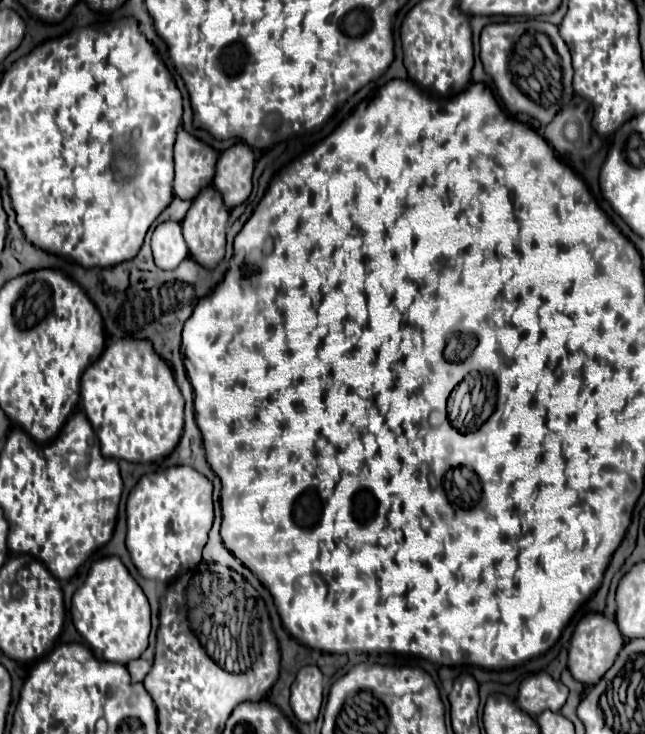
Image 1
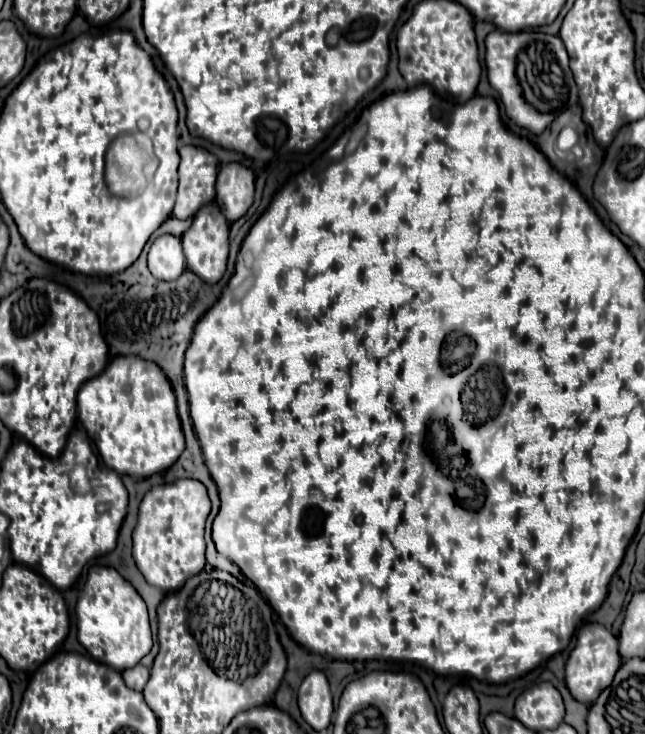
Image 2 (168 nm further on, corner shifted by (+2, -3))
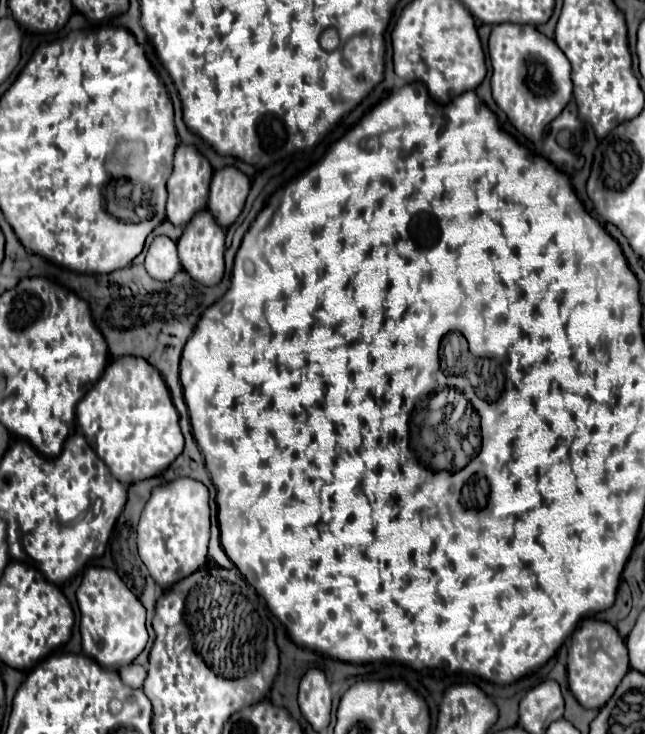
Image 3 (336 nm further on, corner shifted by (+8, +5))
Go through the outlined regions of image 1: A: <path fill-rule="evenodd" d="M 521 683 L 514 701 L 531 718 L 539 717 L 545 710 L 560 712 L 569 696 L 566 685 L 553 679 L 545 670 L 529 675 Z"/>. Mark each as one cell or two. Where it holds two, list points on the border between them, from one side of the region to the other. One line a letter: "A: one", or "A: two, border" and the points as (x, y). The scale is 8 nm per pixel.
A: one

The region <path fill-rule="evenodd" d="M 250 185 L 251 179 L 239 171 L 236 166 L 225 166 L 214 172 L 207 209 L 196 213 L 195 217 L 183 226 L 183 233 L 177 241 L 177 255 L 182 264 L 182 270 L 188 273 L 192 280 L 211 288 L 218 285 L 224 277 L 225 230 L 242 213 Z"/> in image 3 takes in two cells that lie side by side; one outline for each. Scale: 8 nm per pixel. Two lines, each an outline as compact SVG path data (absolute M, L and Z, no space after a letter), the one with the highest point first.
M225 166L212 177L207 210L223 230L230 227L244 209L251 179L236 166Z
M203 209L192 217L191 221L183 226L183 233L177 241L177 255L182 270L188 273L192 280L200 282L202 285L212 286L218 285L224 277L225 260L224 253L226 250L225 230L214 220L211 211Z

